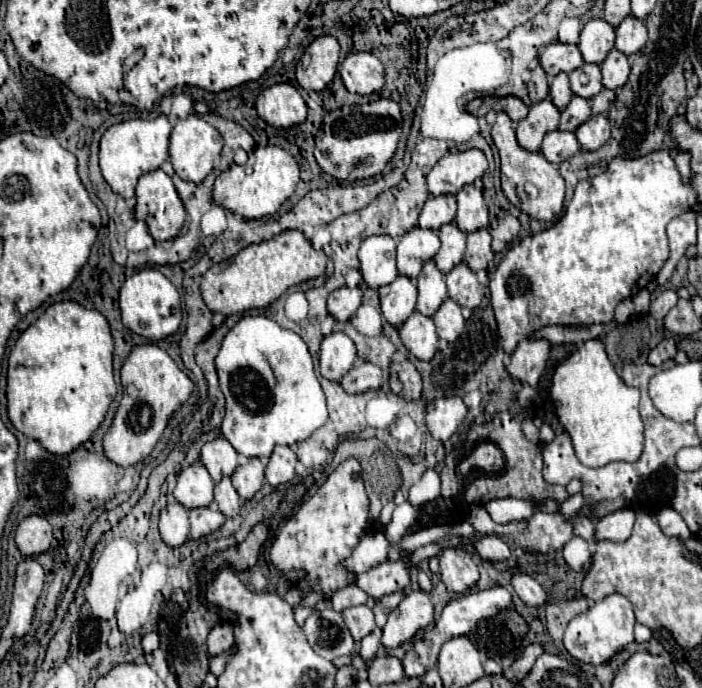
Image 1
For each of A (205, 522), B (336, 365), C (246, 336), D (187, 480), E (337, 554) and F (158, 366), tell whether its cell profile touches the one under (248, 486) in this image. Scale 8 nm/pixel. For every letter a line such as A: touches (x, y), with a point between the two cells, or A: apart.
A: apart
B: apart
C: touches (255, 456)
D: apart
E: apart
F: apart

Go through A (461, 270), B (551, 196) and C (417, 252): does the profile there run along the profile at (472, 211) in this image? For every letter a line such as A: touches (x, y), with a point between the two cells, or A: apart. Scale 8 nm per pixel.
A: apart
B: apart
C: apart

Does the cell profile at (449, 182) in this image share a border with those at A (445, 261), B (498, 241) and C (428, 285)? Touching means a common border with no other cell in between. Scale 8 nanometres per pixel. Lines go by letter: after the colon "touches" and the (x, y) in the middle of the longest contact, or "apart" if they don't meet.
A: apart
B: apart
C: apart

